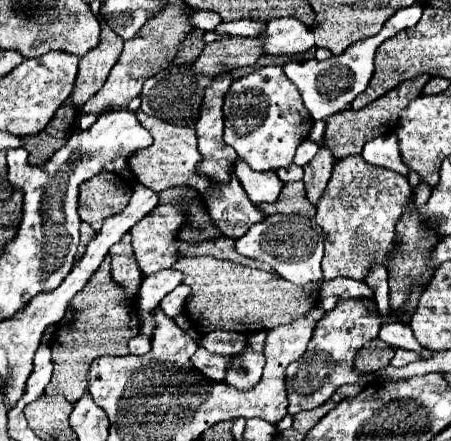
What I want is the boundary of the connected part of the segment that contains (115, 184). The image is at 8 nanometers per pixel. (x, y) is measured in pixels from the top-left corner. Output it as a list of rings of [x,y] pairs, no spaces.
[[[101,173],[79,187],[79,217],[99,231],[103,219],[121,213],[131,199],[131,185],[115,173]]]

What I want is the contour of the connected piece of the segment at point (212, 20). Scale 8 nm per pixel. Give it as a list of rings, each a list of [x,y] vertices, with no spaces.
[[[195,11],[195,15],[193,13],[189,15],[189,19],[201,31],[215,31],[217,25],[221,23],[221,17],[215,15],[215,13],[211,13],[211,11]]]

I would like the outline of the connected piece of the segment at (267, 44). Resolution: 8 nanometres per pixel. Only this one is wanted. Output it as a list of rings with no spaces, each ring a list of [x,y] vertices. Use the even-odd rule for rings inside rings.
[[[293,17],[271,19],[261,37],[257,37],[269,55],[305,53],[315,45],[313,31]]]

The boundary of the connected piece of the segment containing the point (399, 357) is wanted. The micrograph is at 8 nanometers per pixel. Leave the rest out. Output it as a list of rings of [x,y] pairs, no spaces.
[[[397,349],[395,357],[391,359],[391,365],[393,367],[403,367],[403,365],[407,365],[411,361],[417,361],[417,359],[421,359],[419,353],[413,353],[413,351],[407,351],[407,349]]]

